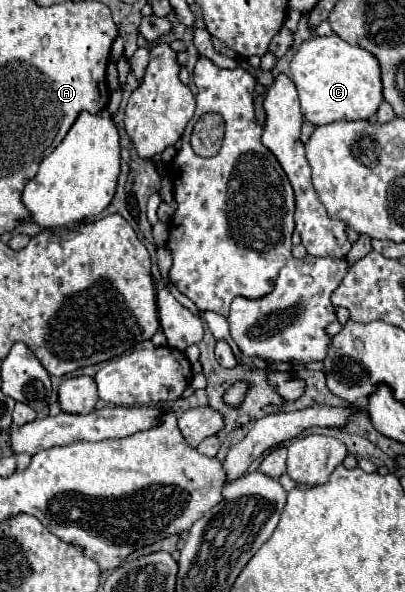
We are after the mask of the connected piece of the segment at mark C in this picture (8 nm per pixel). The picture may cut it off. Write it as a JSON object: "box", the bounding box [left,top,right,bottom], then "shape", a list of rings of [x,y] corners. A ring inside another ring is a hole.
{"box":[291,35,383,125],"shape":[[[337,35],[311,37],[305,41],[291,61],[291,79],[299,91],[301,111],[313,125],[371,119],[383,101],[379,59]]]}

